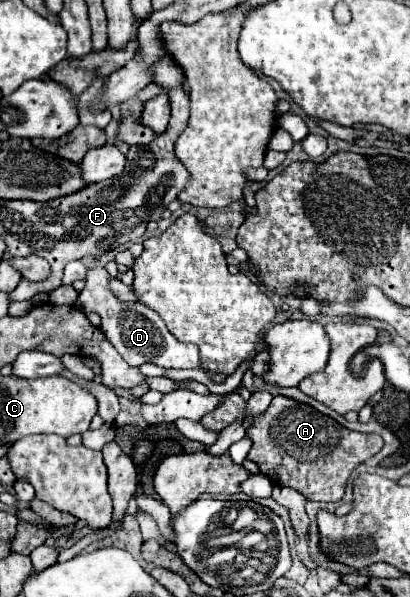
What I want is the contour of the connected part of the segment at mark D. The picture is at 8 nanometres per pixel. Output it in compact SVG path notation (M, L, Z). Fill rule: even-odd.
M91 267L87 271L85 277L85 287L79 293L79 309L81 311L95 311L101 317L101 329L105 333L105 337L111 341L111 345L119 351L119 355L133 367L139 367L143 363L153 363L159 367L173 367L173 369L203 369L201 365L201 357L199 357L199 349L193 343L183 343L179 339L175 339L161 315L157 315L155 309L149 309L143 303L135 303L135 305L123 305L123 301L119 301L111 287L109 287L111 275L107 273L105 267Z

